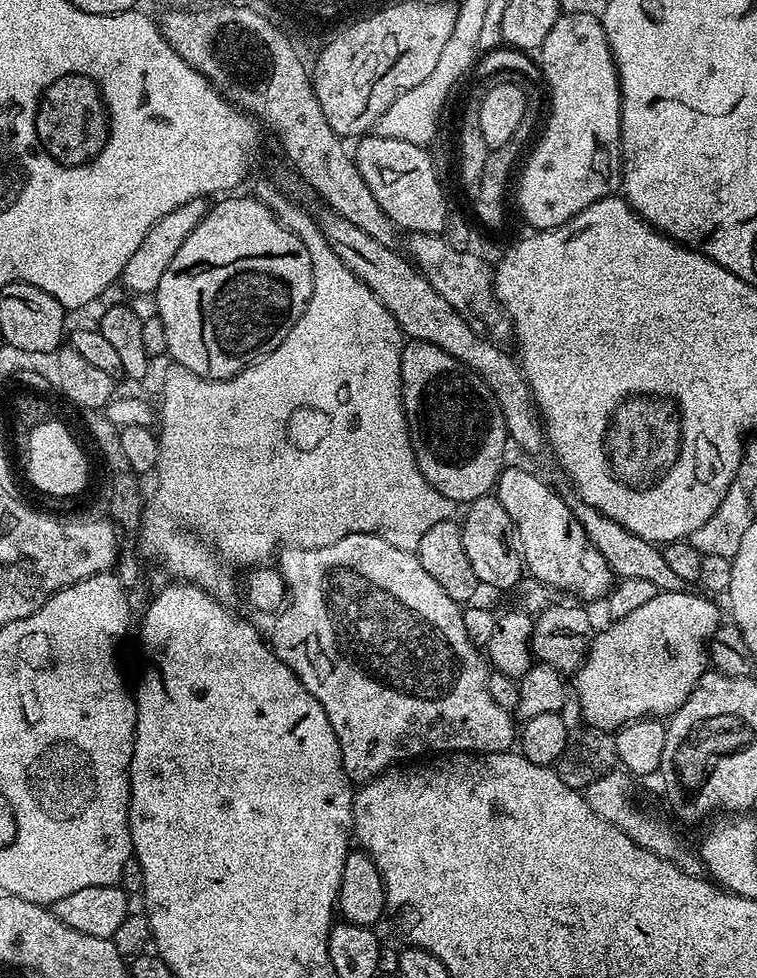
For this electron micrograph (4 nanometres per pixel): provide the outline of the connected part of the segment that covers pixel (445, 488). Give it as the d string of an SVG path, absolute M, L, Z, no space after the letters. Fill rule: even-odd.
M421 340L404 345L400 385L412 449L426 482L457 506L489 495L506 467L504 451L510 448L508 427L490 386L458 358Z

